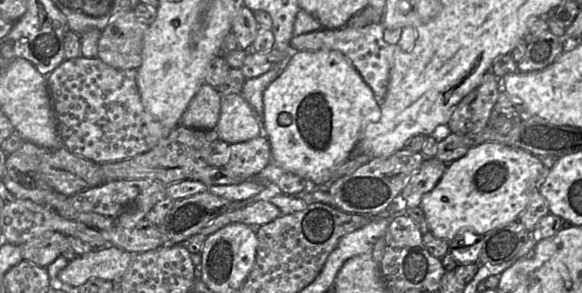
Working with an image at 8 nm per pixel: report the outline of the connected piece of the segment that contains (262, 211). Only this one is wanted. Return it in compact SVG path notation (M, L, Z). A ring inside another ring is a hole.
M247 199L244 201L233 202L233 204L236 204L235 210L228 211L218 216L208 226L204 227L200 233L207 236L230 223L236 223L236 222L244 223L246 225L250 225L253 227L259 227L263 224L269 223L277 219L282 215L280 209L276 205L266 200L259 200L252 202L252 199Z

